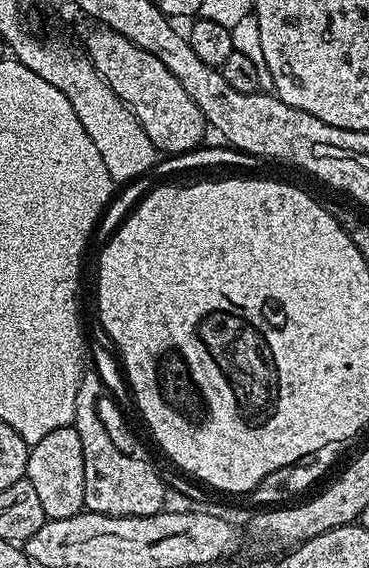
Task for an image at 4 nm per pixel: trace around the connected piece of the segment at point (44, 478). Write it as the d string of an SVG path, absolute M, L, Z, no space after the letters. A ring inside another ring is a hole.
M73 426L51 429L43 441L29 448L29 460L25 478L31 481L35 493L43 505L46 520L75 517L85 510L83 493L83 445L79 433Z

